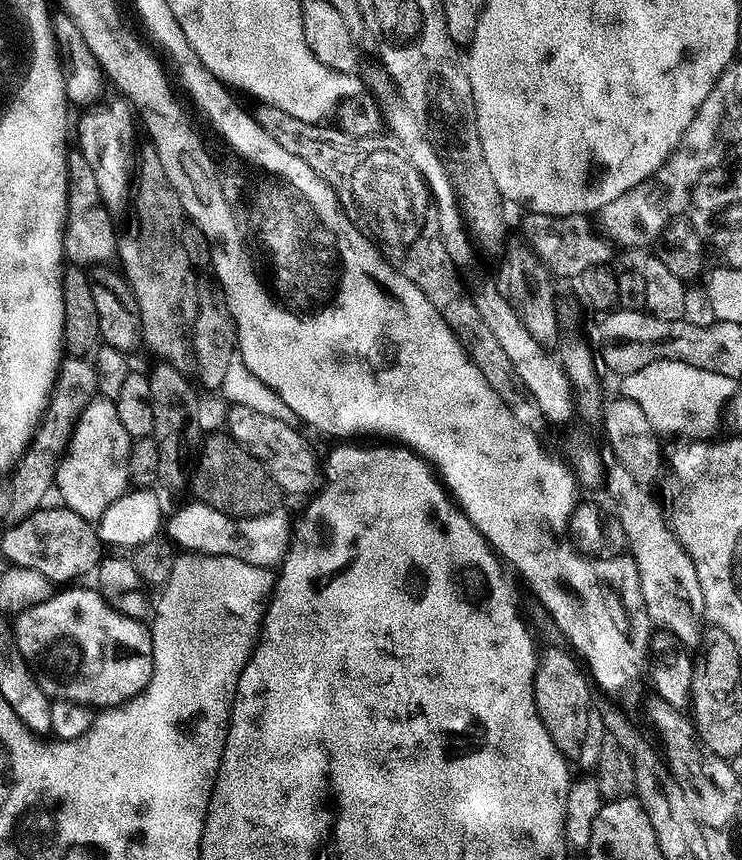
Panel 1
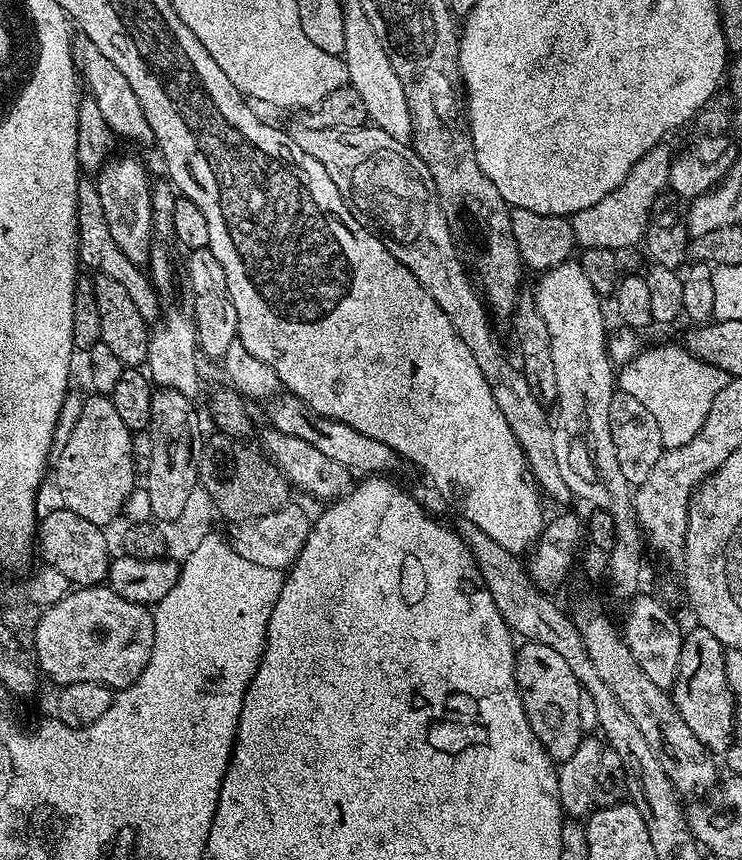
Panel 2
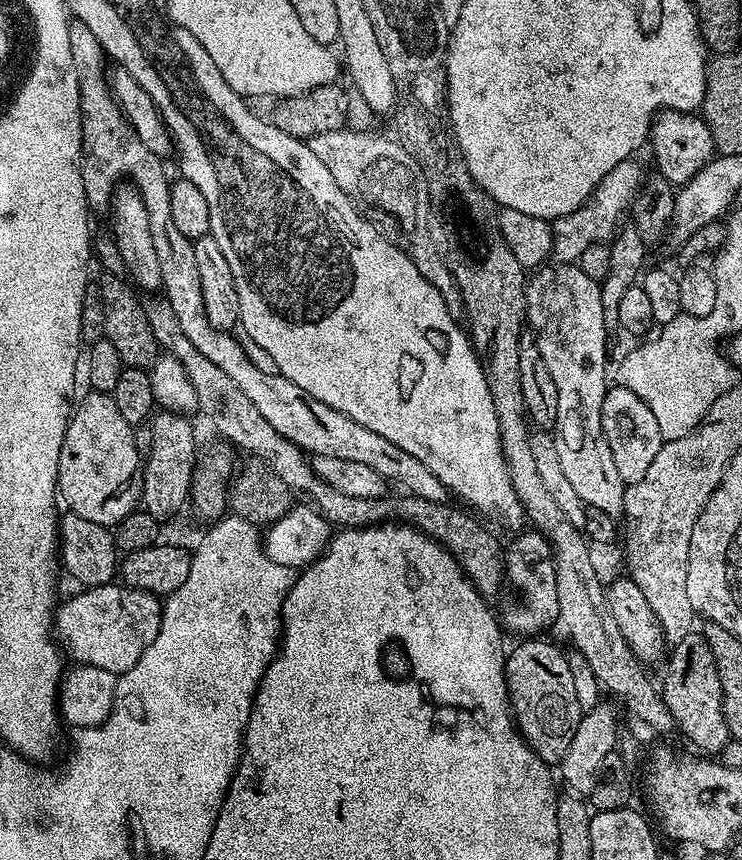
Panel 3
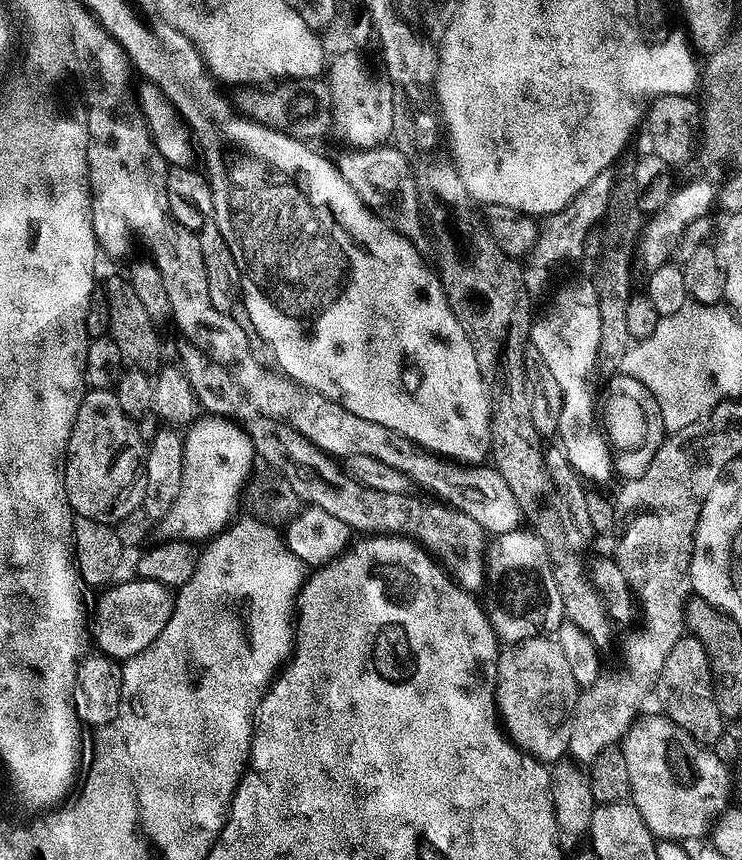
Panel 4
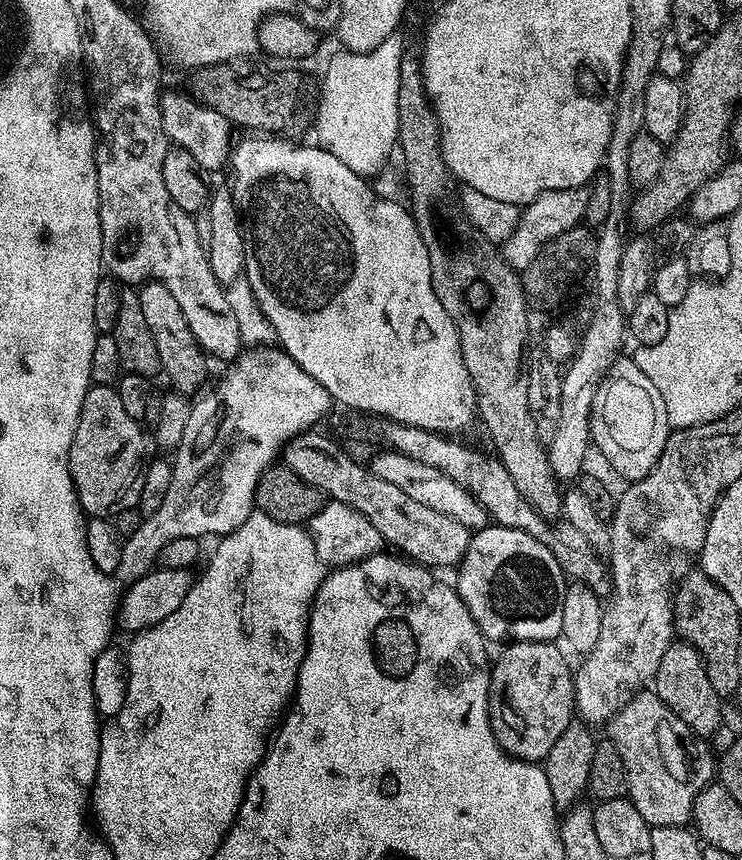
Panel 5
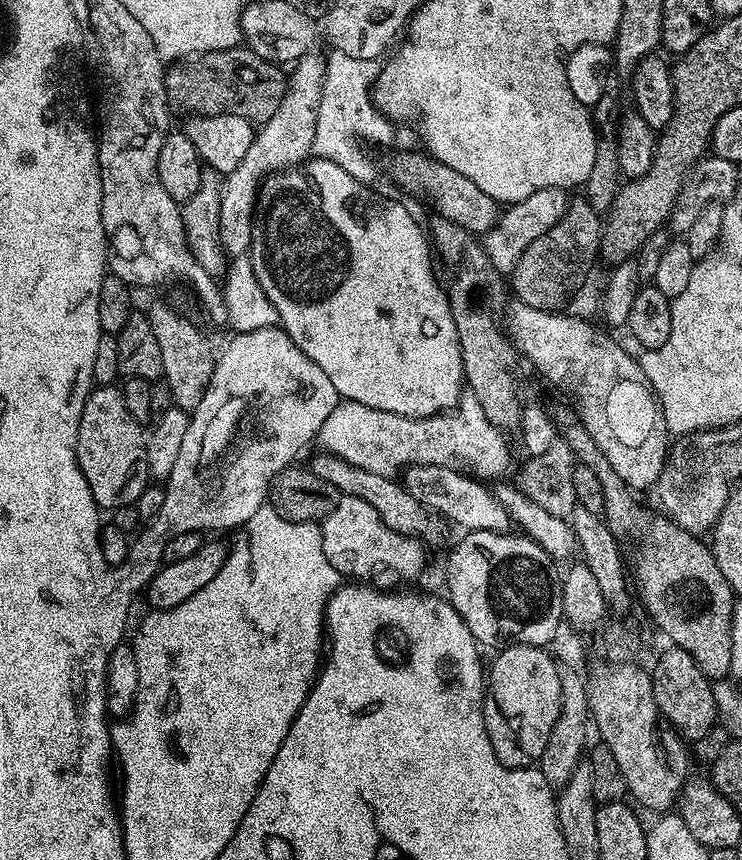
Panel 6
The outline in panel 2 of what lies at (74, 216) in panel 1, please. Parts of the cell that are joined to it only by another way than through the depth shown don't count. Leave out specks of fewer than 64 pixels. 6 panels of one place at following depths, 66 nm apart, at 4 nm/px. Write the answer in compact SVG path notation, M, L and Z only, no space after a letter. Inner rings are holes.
M82 178L76 195L77 215L77 259L79 263L97 272L99 275L108 276L114 282L121 282L122 286L129 291L134 306L138 309L144 321L153 323L154 316L159 317L164 310L160 302L160 292L154 287L149 275L137 264L130 262L126 254L118 247L118 242L111 237L110 226L106 223L105 210L102 207L102 198L98 194L96 183L93 179Z

